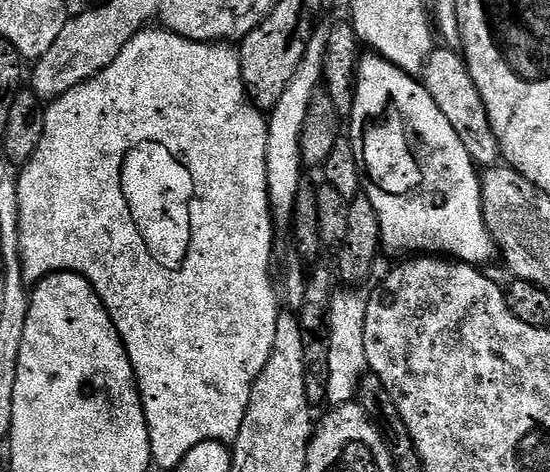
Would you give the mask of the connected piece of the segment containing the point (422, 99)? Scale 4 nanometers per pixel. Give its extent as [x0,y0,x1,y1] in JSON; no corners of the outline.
[348,55,496,267]

